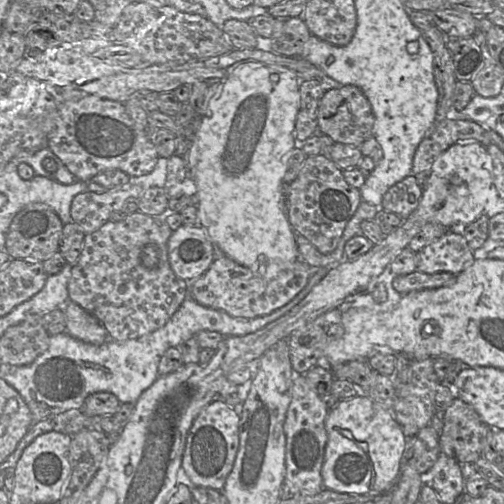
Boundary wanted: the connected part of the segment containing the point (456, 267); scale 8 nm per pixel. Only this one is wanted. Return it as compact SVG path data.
M449 229L415 254L416 270L426 274L440 272L458 275L474 261L461 229Z

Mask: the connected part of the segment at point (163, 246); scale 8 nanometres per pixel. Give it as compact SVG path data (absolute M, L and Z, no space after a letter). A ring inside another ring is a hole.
M137 210L120 221L109 220L96 231L85 234L79 258L71 266L68 301L93 315L114 341L136 339L163 327L188 295L187 282L175 275L169 263L171 233L165 221Z

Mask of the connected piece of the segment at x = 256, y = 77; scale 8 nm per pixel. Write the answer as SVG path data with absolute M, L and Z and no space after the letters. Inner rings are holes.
M249 61L231 69L220 83L221 89L204 111L195 138L200 155L192 179L197 188L199 225L224 255L263 278L274 278L301 257L282 195L288 158L298 144L295 120L299 80L286 67Z

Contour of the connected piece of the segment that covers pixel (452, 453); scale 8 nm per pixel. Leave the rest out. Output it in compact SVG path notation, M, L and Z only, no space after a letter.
M455 396L441 423L440 451L461 465L476 461L489 430L474 408Z

